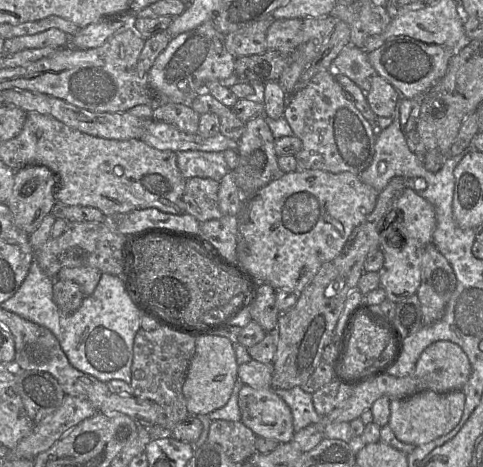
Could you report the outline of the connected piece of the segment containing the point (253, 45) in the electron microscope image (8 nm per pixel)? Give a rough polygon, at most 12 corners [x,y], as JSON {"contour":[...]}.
{"contour":[[267,17],[247,29],[227,34],[235,58],[264,54]]}

